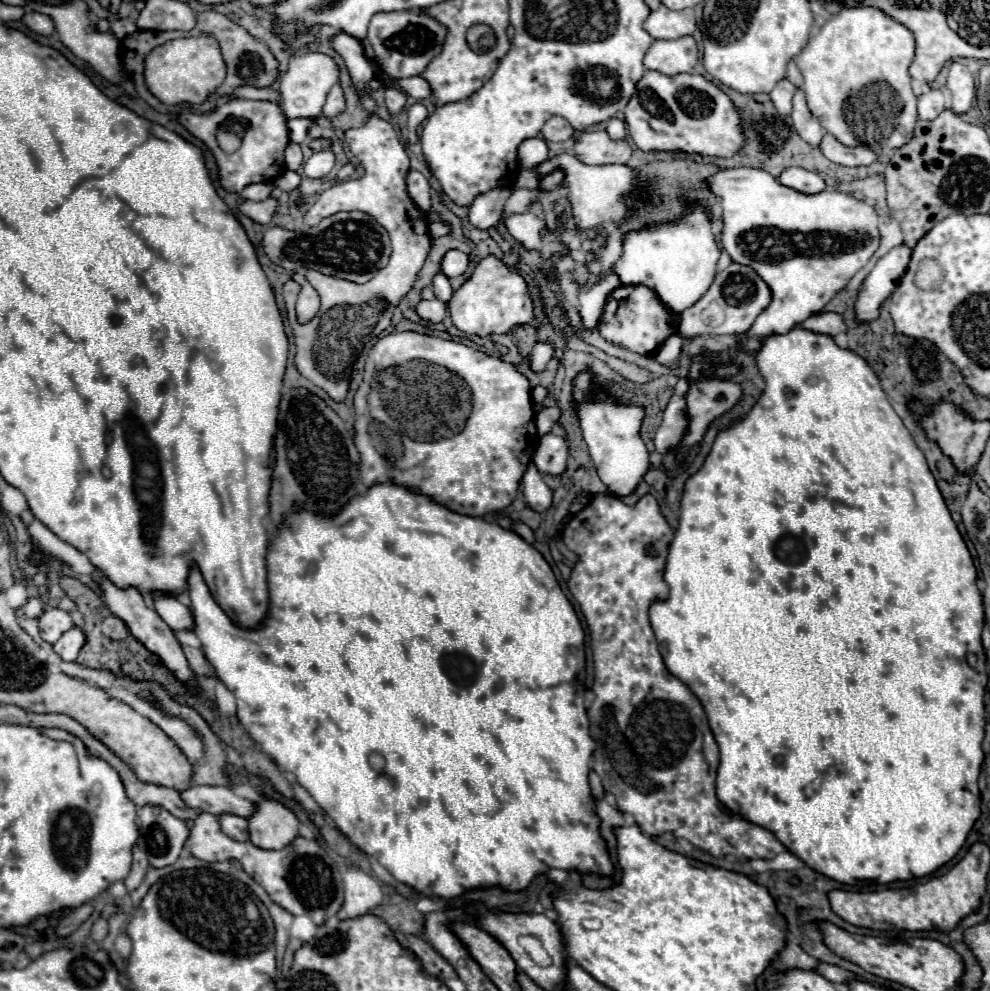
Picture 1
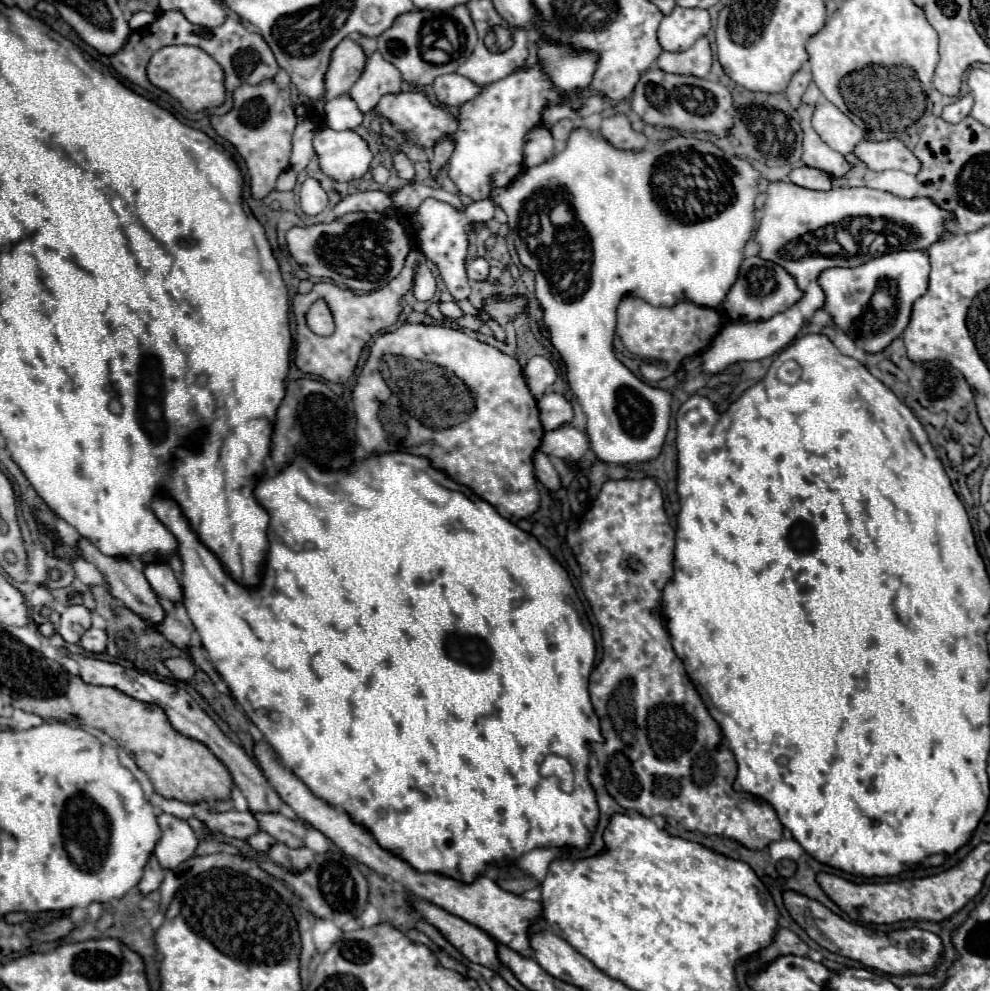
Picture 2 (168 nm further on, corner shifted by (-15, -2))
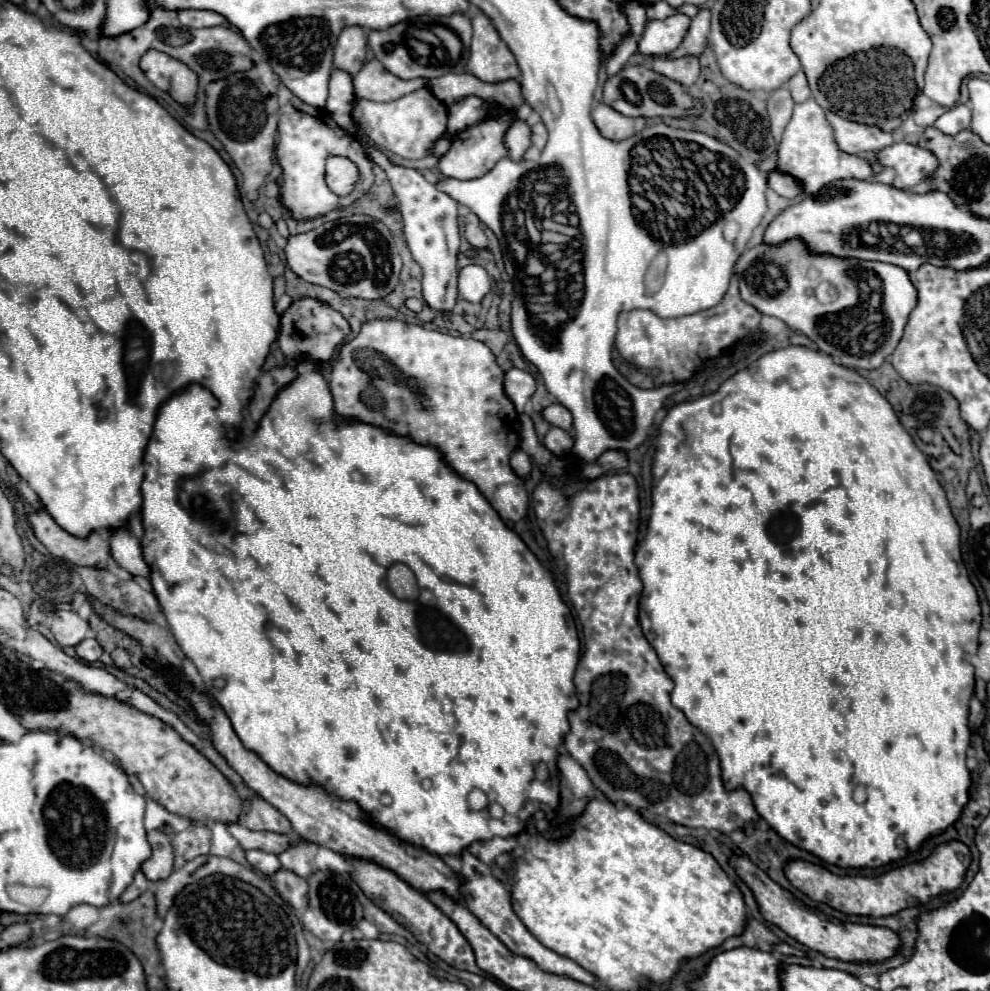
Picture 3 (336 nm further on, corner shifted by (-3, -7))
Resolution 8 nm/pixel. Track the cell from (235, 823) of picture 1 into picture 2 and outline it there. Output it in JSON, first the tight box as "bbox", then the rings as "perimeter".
{"bbox":[247,832,275,852],"perimeter":[[[257,832],[257,834],[251,836],[247,842],[249,842],[249,846],[251,846],[255,852],[267,852],[267,850],[275,844],[275,838],[271,838],[271,836],[265,834],[265,832]]]}

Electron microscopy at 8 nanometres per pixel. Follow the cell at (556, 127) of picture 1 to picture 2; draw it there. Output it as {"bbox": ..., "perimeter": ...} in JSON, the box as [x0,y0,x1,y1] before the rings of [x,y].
{"bbox":[551,118,575,142],"perimeter":[[[569,118],[559,120],[559,122],[551,128],[551,136],[553,136],[555,140],[559,140],[559,142],[567,142],[567,138],[569,138],[569,134],[571,134],[573,128],[575,128],[575,122],[573,122],[573,120],[569,120]]]}

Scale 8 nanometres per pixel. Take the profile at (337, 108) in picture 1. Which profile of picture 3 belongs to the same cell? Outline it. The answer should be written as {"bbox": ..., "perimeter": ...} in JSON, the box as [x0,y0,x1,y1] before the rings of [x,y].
{"bbox":[353,59,425,101],"perimeter":[[[371,59],[363,65],[363,69],[353,77],[353,93],[359,99],[367,101],[391,101],[399,99],[411,91],[425,87],[425,79],[403,81],[391,75],[377,59]]]}

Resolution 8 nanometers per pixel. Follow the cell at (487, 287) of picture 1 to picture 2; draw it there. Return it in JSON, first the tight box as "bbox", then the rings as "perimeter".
{"bbox":[485,296,527,326],"perimeter":[[[517,296],[513,300],[501,300],[501,298],[491,298],[485,304],[485,312],[497,320],[501,326],[515,320],[515,316],[519,314],[519,310],[523,310],[527,306],[527,300],[523,296]]]}

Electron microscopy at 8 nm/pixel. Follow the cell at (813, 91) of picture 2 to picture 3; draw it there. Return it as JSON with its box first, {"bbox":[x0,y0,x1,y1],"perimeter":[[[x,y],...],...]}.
{"bbox":[787,71,811,103],"perimeter":[[[799,71],[797,75],[793,75],[793,77],[789,79],[787,87],[789,87],[795,103],[801,103],[801,101],[805,101],[805,99],[811,95],[811,89],[809,89],[809,85],[807,85],[807,79],[805,79],[803,71]]]}

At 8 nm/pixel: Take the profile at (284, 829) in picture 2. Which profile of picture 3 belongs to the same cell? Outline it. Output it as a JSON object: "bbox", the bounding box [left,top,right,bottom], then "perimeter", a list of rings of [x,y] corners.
{"bbox":[279,839,319,879],"perimeter":[[[299,839],[299,841],[291,843],[283,853],[279,853],[279,861],[283,867],[287,867],[307,879],[307,875],[311,875],[311,871],[317,869],[317,865],[315,865],[317,849],[319,847],[315,843]]]}

